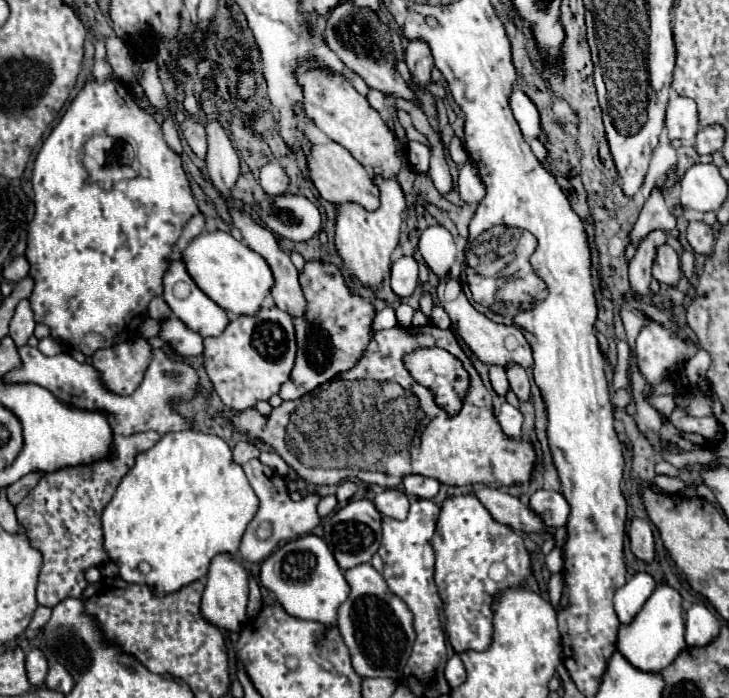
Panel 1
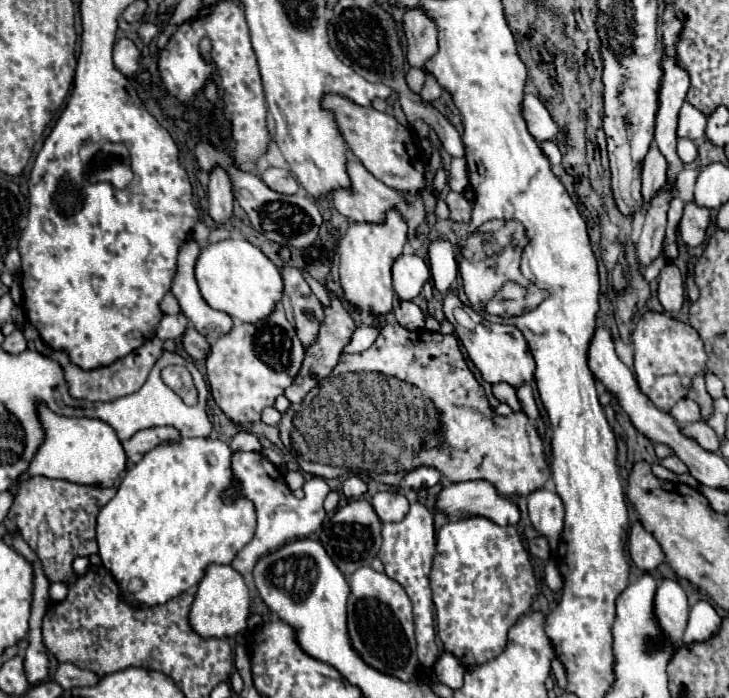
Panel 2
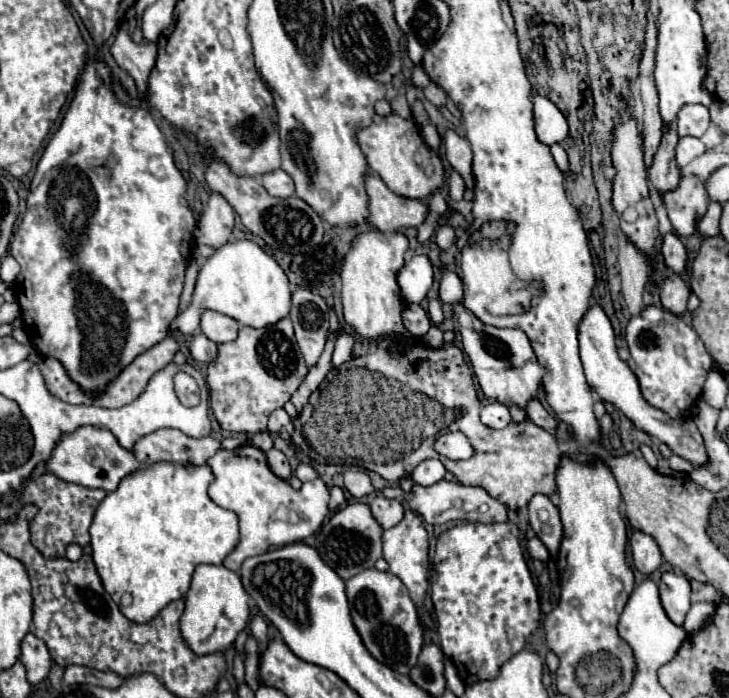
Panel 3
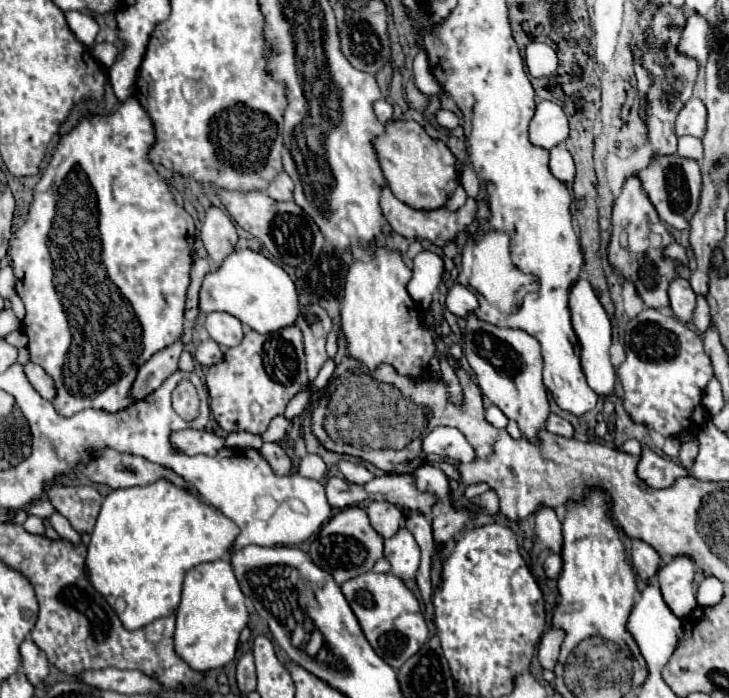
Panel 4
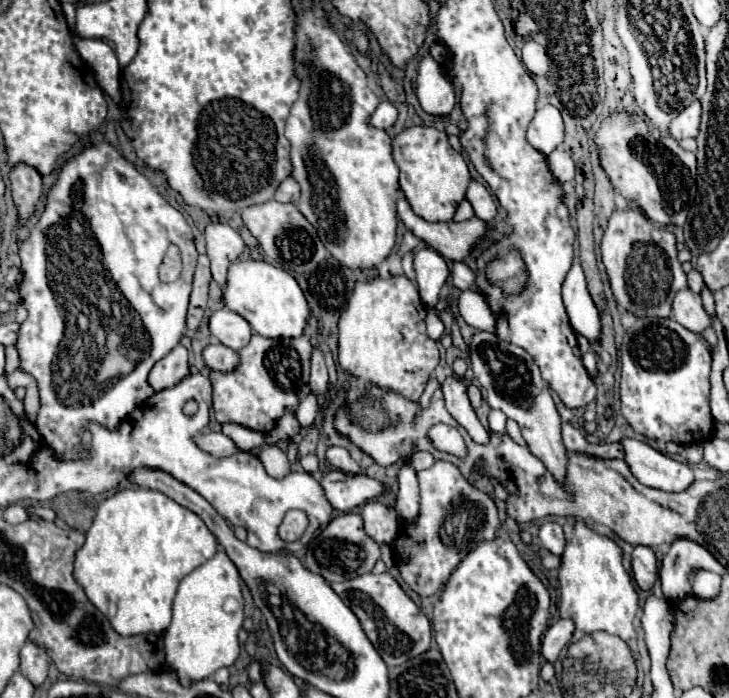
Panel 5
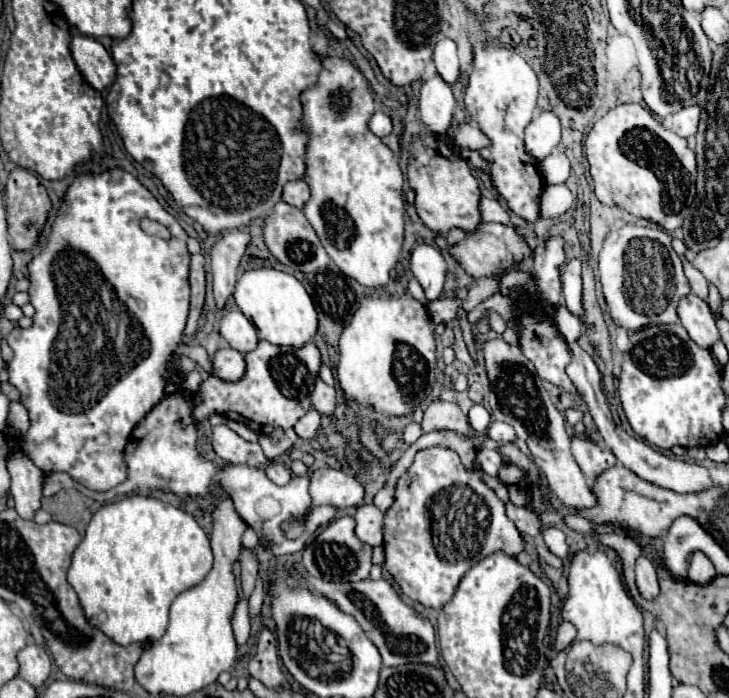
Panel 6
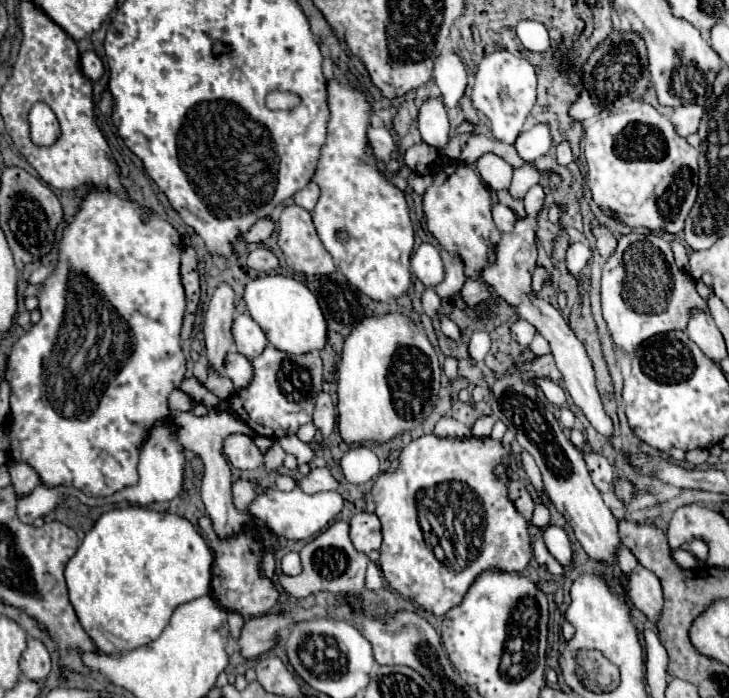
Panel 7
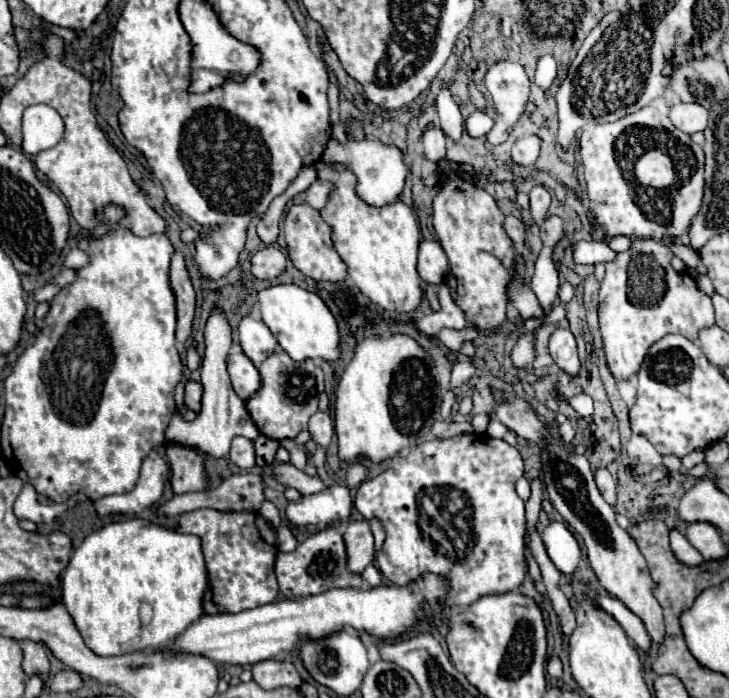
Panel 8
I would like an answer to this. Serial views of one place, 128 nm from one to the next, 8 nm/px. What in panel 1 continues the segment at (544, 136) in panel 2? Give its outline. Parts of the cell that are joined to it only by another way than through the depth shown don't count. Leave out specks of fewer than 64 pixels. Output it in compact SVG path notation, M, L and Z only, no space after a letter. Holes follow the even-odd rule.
M518 88L512 90L510 94L510 108L514 112L514 118L522 130L522 136L526 140L538 138L540 136L540 116L532 100Z

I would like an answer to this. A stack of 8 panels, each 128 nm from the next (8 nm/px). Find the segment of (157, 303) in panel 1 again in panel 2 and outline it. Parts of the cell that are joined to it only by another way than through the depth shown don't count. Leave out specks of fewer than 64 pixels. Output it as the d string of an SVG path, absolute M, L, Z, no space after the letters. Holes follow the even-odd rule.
M166 294L166 296L162 298L160 310L162 310L164 314L180 314L180 306L178 306L178 302L174 300L172 294Z

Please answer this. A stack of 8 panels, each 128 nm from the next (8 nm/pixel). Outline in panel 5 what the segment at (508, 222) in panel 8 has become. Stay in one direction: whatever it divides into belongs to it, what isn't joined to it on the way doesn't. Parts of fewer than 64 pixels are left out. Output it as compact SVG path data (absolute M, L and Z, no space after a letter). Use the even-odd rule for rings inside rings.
M470 180L466 198L470 200L470 204L474 208L474 214L478 214L478 218L482 218L484 222L490 222L496 216L496 204L494 204L490 192L478 180Z

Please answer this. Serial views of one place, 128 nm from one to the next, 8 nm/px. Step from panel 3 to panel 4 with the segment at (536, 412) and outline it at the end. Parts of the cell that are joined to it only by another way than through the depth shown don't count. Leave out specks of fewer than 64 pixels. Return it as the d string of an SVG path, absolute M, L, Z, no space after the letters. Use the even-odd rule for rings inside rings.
M550 414L550 416L546 418L546 430L548 430L548 432L554 432L554 434L558 434L558 436L564 436L564 438L570 438L570 436L574 434L572 424L570 424L568 420L556 416L556 414Z

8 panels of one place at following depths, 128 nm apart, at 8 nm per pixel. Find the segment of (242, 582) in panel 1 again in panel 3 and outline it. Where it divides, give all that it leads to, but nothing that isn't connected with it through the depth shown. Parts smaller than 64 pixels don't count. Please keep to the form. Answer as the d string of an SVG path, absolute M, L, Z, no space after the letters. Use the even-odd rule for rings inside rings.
M200 564L194 572L192 586L186 594L186 610L180 620L180 630L188 646L196 654L224 652L234 644L238 632L246 628L248 620L248 594L240 582L240 576L222 564Z

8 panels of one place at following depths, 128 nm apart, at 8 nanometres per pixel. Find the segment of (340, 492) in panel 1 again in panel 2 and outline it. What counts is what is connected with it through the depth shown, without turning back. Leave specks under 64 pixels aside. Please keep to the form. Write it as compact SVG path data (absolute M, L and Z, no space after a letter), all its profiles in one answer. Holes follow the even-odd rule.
M350 476L342 484L342 492L344 492L346 498L362 498L366 494L366 490L368 490L366 482L358 476Z

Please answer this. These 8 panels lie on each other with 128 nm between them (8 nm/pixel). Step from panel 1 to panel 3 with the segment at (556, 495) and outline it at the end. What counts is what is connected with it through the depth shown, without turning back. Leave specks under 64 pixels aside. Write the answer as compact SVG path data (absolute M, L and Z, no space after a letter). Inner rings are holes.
M536 494L528 504L528 518L536 536L544 542L550 554L556 556L562 540L562 524L558 508L546 494Z

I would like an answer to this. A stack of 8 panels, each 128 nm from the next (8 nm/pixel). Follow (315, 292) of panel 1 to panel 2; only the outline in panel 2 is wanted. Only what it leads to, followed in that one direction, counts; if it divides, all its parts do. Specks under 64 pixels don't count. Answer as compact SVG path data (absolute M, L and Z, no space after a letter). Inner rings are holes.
M328 290L328 296L330 296L330 306L324 306L324 322L320 324L320 332L314 340L314 344L310 344L306 348L306 354L304 354L304 362L302 362L302 368L298 372L298 376L294 378L294 382L284 390L284 396L290 400L290 402L300 402L312 388L318 386L320 380L324 380L338 364L340 360L340 354L344 350L344 346L350 342L354 330L356 330L356 324L354 324L354 318L350 316L350 312L346 310L346 306L342 304L342 300Z

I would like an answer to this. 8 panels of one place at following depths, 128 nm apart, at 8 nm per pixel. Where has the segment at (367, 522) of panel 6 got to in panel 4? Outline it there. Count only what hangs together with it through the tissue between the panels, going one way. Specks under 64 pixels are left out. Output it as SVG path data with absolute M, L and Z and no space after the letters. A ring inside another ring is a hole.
M370 502L368 508L368 518L370 524L374 526L374 530L382 536L382 538L390 538L398 532L400 524L402 524L402 510L398 510L394 504L390 502Z

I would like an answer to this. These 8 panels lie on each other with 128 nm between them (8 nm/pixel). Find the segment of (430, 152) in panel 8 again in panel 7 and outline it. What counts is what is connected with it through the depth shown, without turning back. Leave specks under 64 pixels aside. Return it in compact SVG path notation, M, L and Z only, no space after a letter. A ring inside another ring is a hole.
M428 96L422 102L420 114L418 114L418 128L420 128L422 140L430 146L444 146L450 140L448 110L440 96Z

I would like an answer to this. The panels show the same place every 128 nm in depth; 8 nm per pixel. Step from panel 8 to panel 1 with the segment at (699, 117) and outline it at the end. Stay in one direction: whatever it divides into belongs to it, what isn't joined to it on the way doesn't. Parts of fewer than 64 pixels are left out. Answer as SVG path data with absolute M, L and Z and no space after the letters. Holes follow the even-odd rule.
M672 96L666 108L666 132L670 140L692 142L700 130L696 102L684 96Z

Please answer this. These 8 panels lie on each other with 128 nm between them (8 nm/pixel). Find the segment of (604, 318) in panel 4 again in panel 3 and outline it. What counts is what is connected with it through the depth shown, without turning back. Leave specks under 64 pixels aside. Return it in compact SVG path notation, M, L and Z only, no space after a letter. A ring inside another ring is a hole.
M590 306L590 310L586 312L586 318L582 318L582 326L578 332L578 340L580 340L580 360L584 364L584 374L588 384L600 394L602 400L614 404L618 410L622 410L632 424L658 438L660 442L664 442L676 456L688 460L692 466L706 466L708 464L708 454L704 448L704 440L698 432L698 428L694 426L694 420L690 416L682 416L682 418L672 418L666 412L650 406L638 386L638 380L634 376L634 372L630 370L630 366L620 360L616 344L614 344L614 330L612 324L608 320L608 316L604 314L604 310L600 306Z

